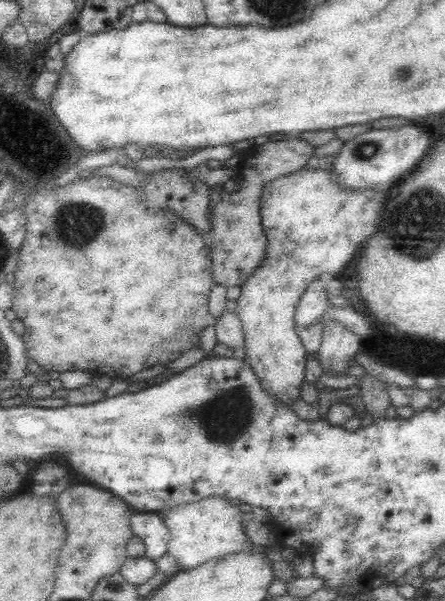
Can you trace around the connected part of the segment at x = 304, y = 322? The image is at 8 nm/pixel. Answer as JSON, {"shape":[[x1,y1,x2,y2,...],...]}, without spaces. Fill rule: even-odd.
{"shape":[[313,280,307,285,299,300,294,315,295,326,303,328,318,323,323,320,330,306,325,284,321,280]]}

